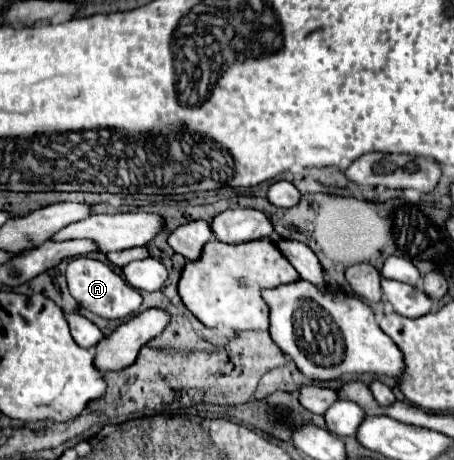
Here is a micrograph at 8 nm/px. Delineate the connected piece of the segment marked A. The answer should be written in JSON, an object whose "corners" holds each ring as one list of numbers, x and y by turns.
{"corners":[[74,258,66,268,66,278,68,278,70,294,76,298,76,302,102,318,108,318,108,320,126,318,126,316,138,312,138,308,142,304,140,292,134,286,126,284,126,280,122,276,118,276,110,266,106,266,98,260]]}

